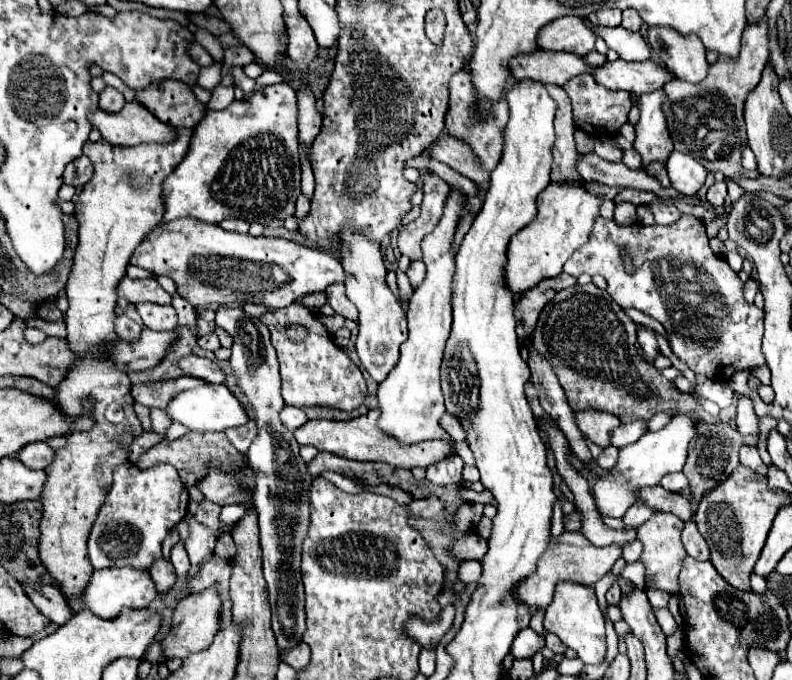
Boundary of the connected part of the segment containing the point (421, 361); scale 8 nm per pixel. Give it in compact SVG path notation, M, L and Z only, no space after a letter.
M459 190L451 192L439 224L423 240L423 262L427 266L427 276L411 296L411 304L407 310L409 338L401 344L401 358L393 368L393 372L379 384L377 390L377 400L381 408L377 426L379 430L383 430L387 436L395 438L401 444L417 444L433 438L445 440L453 446L455 454L459 454L465 464L475 464L469 446L453 442L449 434L445 434L439 422L441 416L445 414L443 394L439 388L439 366L451 330L451 280L455 274L455 258L451 252L451 242L453 242L457 218L461 214L463 196L465 194Z

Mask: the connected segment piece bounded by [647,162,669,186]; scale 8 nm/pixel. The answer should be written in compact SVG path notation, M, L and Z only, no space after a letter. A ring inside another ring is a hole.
M653 162L653 166L649 166L647 172L649 172L651 176L655 176L663 186L669 186L669 176L667 176L665 164L661 164L661 162Z

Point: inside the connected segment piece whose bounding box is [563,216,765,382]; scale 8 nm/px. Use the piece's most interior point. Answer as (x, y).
(715, 338)

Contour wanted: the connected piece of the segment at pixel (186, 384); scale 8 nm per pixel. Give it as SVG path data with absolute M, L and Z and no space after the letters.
M181 376L175 380L133 384L131 396L135 398L135 402L145 404L149 408L165 408L173 396L177 396L179 392L183 392L187 388L191 388L191 376Z

